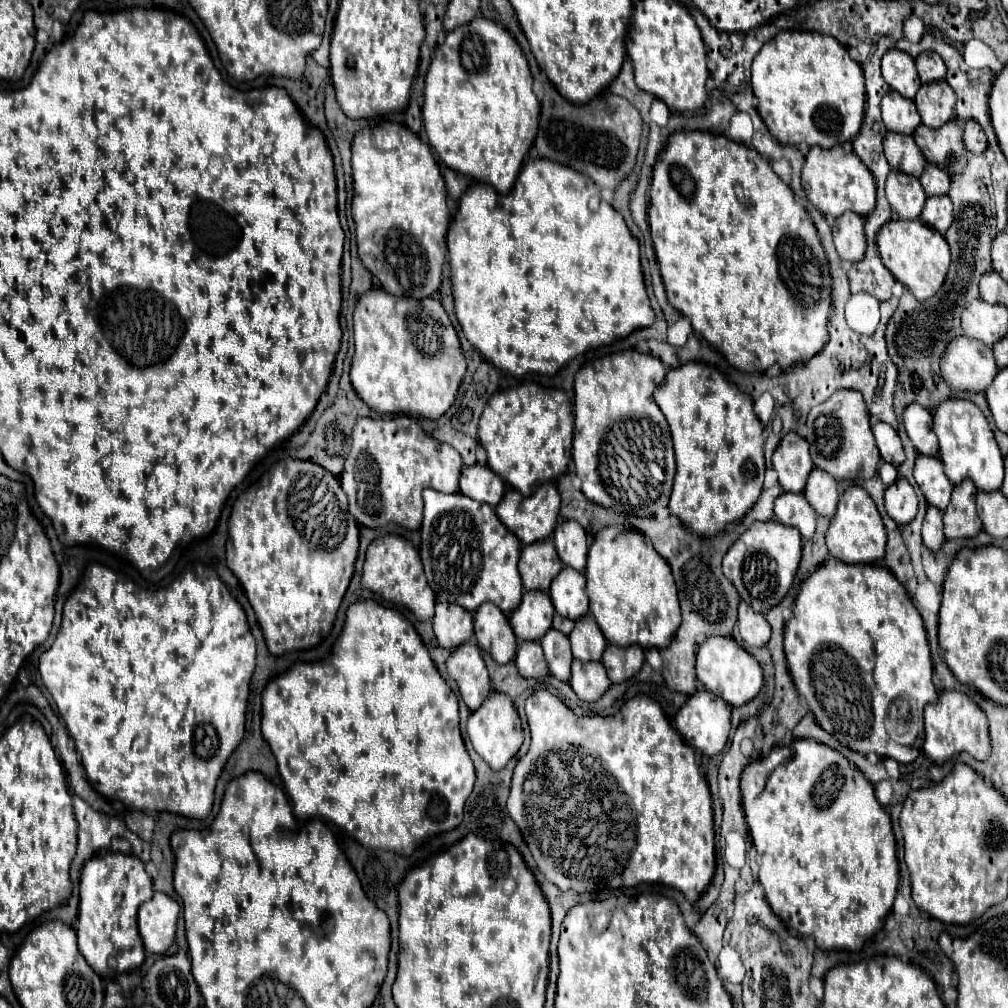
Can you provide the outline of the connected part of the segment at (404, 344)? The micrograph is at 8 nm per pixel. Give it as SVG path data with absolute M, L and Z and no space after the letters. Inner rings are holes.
M381 287L371 289L355 305L353 329L355 329L355 355L351 363L351 383L357 395L373 411L381 415L405 413L405 415L415 415L415 417L437 419L453 405L467 365L461 353L459 337L443 305L437 299L393 297Z

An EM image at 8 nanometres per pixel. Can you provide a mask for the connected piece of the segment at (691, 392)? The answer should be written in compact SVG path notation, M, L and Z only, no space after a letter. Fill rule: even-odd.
M691 361L683 367L671 369L655 391L655 401L663 411L675 447L677 473L669 509L679 521L695 533L713 537L725 529L727 523L737 523L755 505L763 485L765 459L763 459L763 423L753 411L753 399L743 395L735 383L727 381L723 373L701 363Z

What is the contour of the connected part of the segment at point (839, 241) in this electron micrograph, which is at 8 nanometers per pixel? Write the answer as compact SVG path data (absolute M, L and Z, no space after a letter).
M845 213L839 219L835 219L833 243L843 261L849 261L849 263L859 261L865 253L863 217L857 213Z

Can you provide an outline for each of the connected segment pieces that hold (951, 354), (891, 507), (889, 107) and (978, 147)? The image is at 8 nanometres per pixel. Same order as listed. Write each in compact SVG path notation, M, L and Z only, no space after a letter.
M957 337L941 357L941 375L957 391L985 391L997 375L991 347L969 337Z
M899 477L885 491L885 511L897 523L909 523L917 515L917 495L907 479Z
M889 91L883 97L881 113L883 113L885 127L901 135L911 135L921 125L913 99L907 99L897 91Z
M975 121L965 123L965 147L975 155L981 155L987 149L987 137Z

